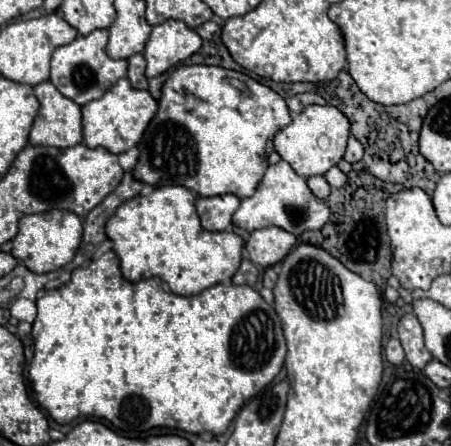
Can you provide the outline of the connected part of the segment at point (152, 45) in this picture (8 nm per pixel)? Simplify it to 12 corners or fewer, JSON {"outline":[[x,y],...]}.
{"outline":[[183,21],[155,25],[145,45],[147,77],[157,77],[201,49]]}

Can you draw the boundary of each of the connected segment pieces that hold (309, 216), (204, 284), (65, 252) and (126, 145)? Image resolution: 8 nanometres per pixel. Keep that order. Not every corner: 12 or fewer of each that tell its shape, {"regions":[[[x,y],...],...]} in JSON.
{"regions":[[[287,161],[269,165],[233,223],[321,229],[329,205]],[[157,187],[107,225],[123,277],[177,295],[227,283],[243,239],[203,231],[195,195]],[[73,211],[25,215],[13,255],[35,273],[75,257],[83,237]],[[119,79],[83,105],[85,145],[135,147],[157,113],[149,91]]]}

